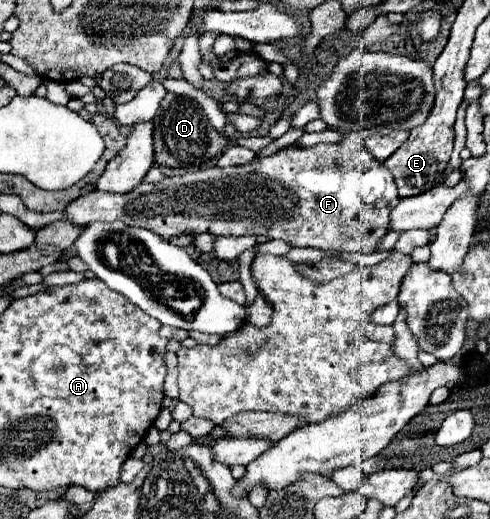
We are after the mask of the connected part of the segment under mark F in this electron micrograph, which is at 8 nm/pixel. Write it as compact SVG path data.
M347 132L343 136L341 142L337 144L317 144L311 148L283 148L281 152L275 152L271 156L265 158L255 158L255 162L243 164L243 166L231 166L231 168L207 168L207 170L197 170L191 174L181 174L181 176L167 176L157 184L139 184L137 188L133 188L127 194L113 194L113 192L87 192L83 196L79 196L75 202L71 202L65 212L67 212L67 220L75 222L75 224L91 224L91 222L115 222L121 220L125 226L137 226L137 228L145 228L151 230L163 238L171 238L171 236L181 236L181 234L203 234L209 232L215 238L219 236L267 236L271 240L283 240L291 246L297 248L315 248L321 250L325 254L339 254L339 252L361 252L361 254L373 254L379 248L379 242L383 240L383 236L389 232L389 216L391 210L395 208L395 202L399 202L399 194L397 194L397 186L395 180L391 176L391 172L387 170L387 166L383 162L379 162L365 146L365 138L363 134L357 132Z

